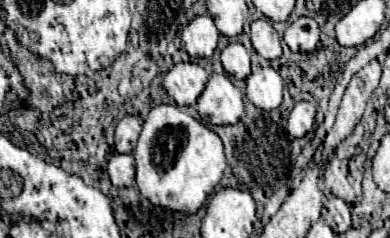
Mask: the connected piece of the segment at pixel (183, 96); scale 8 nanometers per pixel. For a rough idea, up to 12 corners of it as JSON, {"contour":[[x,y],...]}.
{"contour":[[178,63],[164,89],[180,105],[194,105],[210,73],[196,63]]}

